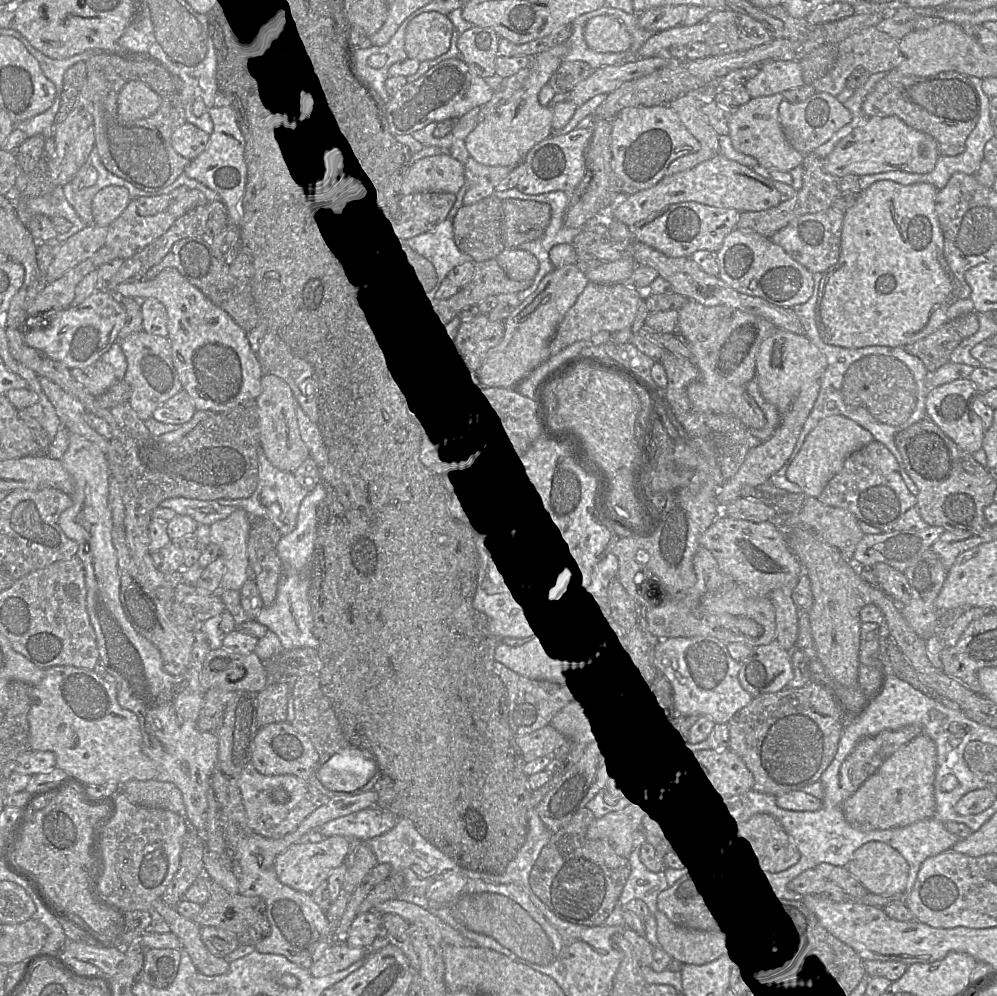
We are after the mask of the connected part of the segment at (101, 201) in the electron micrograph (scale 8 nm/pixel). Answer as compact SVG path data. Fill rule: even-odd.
M109 185L100 189L92 200L94 224L109 227L131 199L128 190L121 186Z

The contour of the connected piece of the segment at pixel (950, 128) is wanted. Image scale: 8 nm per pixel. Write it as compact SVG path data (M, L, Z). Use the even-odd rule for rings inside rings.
M891 70L881 79L862 103L862 111L869 117L897 116L909 127L930 135L936 142L939 156L957 156L964 152L965 142L980 117L977 90L966 75L947 71L928 77L906 76Z

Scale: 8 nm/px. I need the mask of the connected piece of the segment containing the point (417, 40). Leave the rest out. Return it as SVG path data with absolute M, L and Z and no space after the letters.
M427 11L407 26L405 50L408 58L424 62L446 53L451 45L454 25L448 15Z

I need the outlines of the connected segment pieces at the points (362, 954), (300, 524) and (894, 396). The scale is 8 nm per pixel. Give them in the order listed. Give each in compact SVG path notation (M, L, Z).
M334 944L327 948L323 956L312 964L309 972L314 977L324 977L348 968L365 958L368 950L364 947L350 948L346 944Z
M320 481L303 498L294 530L281 536L275 549L282 564L276 599L272 605L263 606L255 618L256 621L278 636L285 650L299 647L317 649L319 646L319 640L313 633L314 619L308 590L311 583L311 563L314 559L316 543L317 507L325 499L326 495L326 489Z
M823 273L813 274L812 296L805 303L792 308L803 325L805 336L825 354L828 366L818 380L820 383L818 397L803 425L792 454L768 480L772 485L792 493L801 493L802 489L787 479L786 471L809 432L821 419L831 415L842 415L855 421L868 430L876 441L886 446L900 466L904 462L895 445L896 434L927 416L926 399L930 391L930 372L917 356L910 355L903 347L869 346L849 349L827 344L821 339L815 323L815 308L822 275Z

